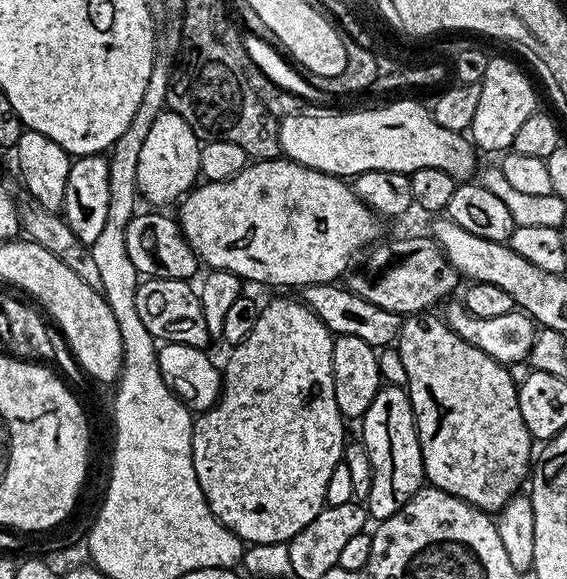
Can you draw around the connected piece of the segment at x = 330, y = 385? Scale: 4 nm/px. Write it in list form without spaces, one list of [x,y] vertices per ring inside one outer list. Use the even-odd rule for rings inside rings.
[[[299,299],[272,300],[265,303],[258,314],[258,322],[254,322],[254,330],[241,344],[235,345],[228,356],[228,365],[222,368],[222,387],[216,405],[207,412],[199,413],[192,426],[192,461],[194,474],[202,486],[204,500],[210,510],[222,521],[231,532],[235,532],[241,540],[249,545],[262,543],[285,543],[298,534],[326,507],[326,485],[330,483],[330,474],[334,474],[334,466],[342,462],[346,439],[344,440],[345,417],[340,415],[338,402],[334,398],[334,378],[332,377],[332,341],[333,333],[314,313]]]

